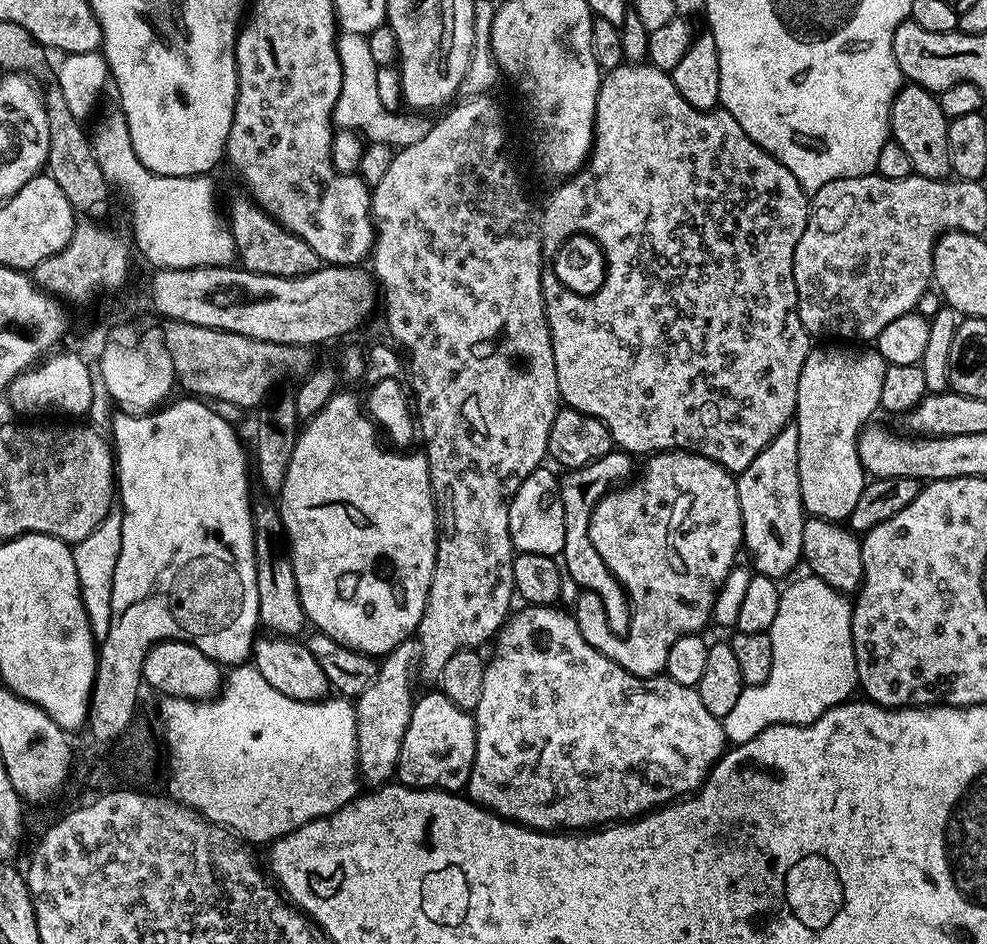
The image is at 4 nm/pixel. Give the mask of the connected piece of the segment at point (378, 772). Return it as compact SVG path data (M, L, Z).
M414 638L404 640L394 650L390 650L387 656L379 661L374 682L362 690L362 694L355 697L356 710L356 771L359 779L368 783L368 786L383 786L397 775L400 767L400 751L402 750L402 738L406 738L406 726L410 726L410 714L414 703L412 696L412 679L418 676L420 662L420 643Z

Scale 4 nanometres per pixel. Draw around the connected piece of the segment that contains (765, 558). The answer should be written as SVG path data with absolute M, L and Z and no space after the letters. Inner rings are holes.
M789 422L788 425L774 437L736 476L736 489L738 490L738 506L742 510L742 526L744 527L744 543L746 556L750 561L751 567L761 576L769 576L774 581L783 581L783 576L791 577L792 571L796 568L796 563L801 563L802 557L802 530L806 513L804 511L802 494L799 490L798 474L798 430L795 423Z

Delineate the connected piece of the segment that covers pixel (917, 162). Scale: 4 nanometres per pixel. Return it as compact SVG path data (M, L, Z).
M911 82L905 83L901 87L890 110L890 136L891 139L898 142L898 146L902 146L902 150L906 150L915 175L935 180L946 180L953 175L948 122L948 116L942 114L939 99L927 88Z

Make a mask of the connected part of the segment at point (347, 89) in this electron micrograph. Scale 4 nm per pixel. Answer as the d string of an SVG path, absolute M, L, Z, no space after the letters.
M341 31L336 37L336 49L338 58L342 62L342 88L332 111L332 119L340 128L359 132L368 142L373 140L376 144L389 144L392 150L414 146L414 142L426 138L430 127L430 120L424 117L427 115L396 116L400 114L382 106L382 98L378 98L378 67L370 55L367 35Z

